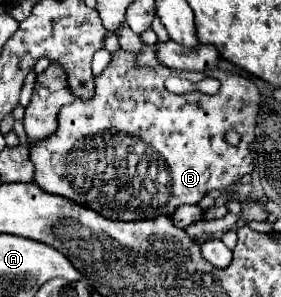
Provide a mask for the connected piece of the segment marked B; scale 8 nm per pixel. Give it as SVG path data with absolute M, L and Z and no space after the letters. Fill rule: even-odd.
M146 46L140 54L130 54L130 52L124 52L124 50L116 52L114 58L112 58L112 62L110 62L110 66L108 66L102 74L95 76L94 78L94 98L92 98L92 100L86 100L86 102L84 102L84 100L74 100L72 104L62 106L62 112L58 114L58 130L56 130L52 136L48 136L46 140L42 140L40 144L34 144L34 146L32 146L32 150L30 150L30 160L32 160L34 166L36 166L36 184L38 184L42 190L50 192L50 194L58 194L58 196L64 196L64 198L68 198L68 200L72 200L72 202L76 202L76 204L82 204L82 206L86 206L86 208L92 208L92 210L96 210L98 214L102 214L104 218L134 222L134 220L150 220L150 218L158 218L158 216L162 216L162 214L172 214L172 212L174 212L178 206L182 206L182 204L198 204L198 202L200 202L208 192L212 192L212 190L220 190L220 188L226 188L226 186L230 186L232 182L240 180L242 176L250 174L252 168L254 168L254 160L252 160L252 154L250 154L248 146L250 146L250 142L254 140L254 128L256 128L256 118L258 118L258 110L260 110L260 92L258 92L256 84L254 84L250 78L246 78L246 76L238 76L238 74L222 72L222 70L218 70L218 68L212 68L212 70L208 70L208 72L176 72L180 78L186 78L186 80L192 80L192 82L198 82L198 80L202 80L202 78L206 78L206 76L212 76L212 78L218 78L222 86L220 86L220 90L218 90L216 94L212 94L212 96L202 94L202 92L196 92L196 90L190 92L190 94L170 94L170 92L166 90L166 86L164 86L164 78L168 78L170 74L174 74L174 70L166 68L164 64L160 64L160 62L156 60L156 48L152 48L152 46ZM112 130L116 130L116 134L136 136L136 138L144 140L146 144L150 144L152 148L156 148L156 152L160 154L162 162L168 166L168 172L146 172L146 174L132 176L134 180L128 182L128 176L120 176L120 166L118 166L118 168L112 168L112 170L110 170L110 168L74 168L74 160L72 160L72 156L74 156L76 140L86 138L86 136L96 136L96 134L102 134L102 132L112 132ZM226 130L236 130L236 132L240 132L240 134L242 134L242 142L240 142L238 146L230 146L230 144L224 140Z

